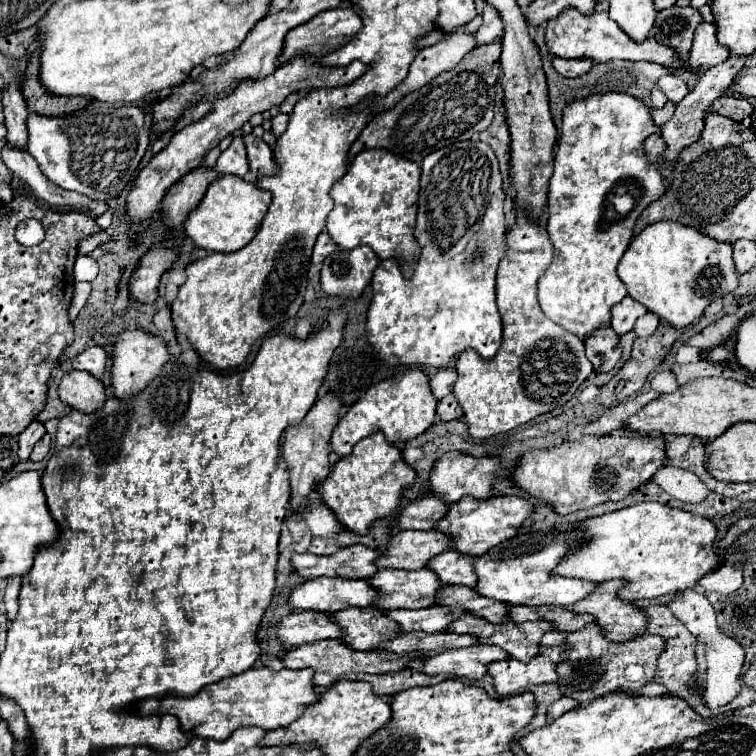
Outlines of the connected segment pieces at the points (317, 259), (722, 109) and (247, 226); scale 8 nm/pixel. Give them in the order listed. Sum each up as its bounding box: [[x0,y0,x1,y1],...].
[[312,230,336,264],[712,96,754,122],[184,176,270,252]]

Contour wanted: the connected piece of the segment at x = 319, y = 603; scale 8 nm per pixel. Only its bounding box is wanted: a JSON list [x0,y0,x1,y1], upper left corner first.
[288,578,374,614]

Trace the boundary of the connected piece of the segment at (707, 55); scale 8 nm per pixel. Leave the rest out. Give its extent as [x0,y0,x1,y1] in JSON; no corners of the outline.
[690,22,730,70]

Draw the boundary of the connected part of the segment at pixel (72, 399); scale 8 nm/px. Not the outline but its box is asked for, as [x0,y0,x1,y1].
[58,370,106,412]

